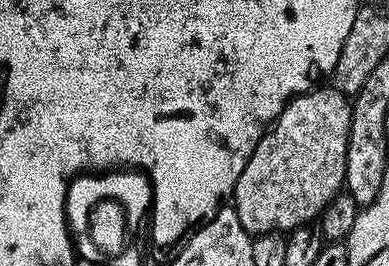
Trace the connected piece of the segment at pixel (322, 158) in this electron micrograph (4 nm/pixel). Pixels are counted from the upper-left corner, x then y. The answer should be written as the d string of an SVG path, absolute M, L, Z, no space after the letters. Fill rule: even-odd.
M318 86L312 92L294 96L280 112L269 131L255 146L247 166L243 166L243 174L239 174L239 182L235 182L233 187L231 206L239 214L239 222L250 237L265 236L268 232L288 234L294 228L314 223L322 210L344 189L352 113L350 97L332 86Z

